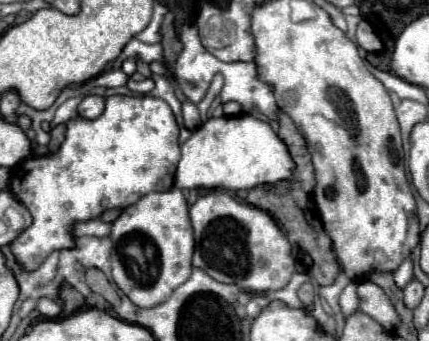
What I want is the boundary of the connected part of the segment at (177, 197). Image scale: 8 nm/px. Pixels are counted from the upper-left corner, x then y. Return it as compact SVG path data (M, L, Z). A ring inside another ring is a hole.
M173 187L141 197L113 221L109 235L113 241L113 281L137 307L157 307L165 303L171 293L189 279L195 241L187 211L189 207L181 189Z

